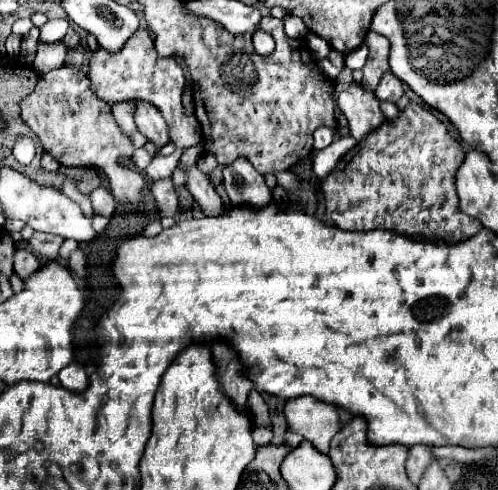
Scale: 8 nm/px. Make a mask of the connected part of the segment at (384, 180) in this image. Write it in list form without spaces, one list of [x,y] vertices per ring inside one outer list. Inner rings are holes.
[[[410,102],[396,120],[384,120],[374,132],[358,142],[336,168],[320,180],[320,190],[326,200],[326,218],[344,230],[374,230],[388,228],[400,234],[434,242],[458,242],[482,230],[482,224],[458,208],[456,172],[464,162],[464,148],[450,136],[446,126],[426,108]]]

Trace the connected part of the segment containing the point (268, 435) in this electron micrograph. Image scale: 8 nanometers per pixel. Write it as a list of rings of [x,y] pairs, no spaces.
[[[268,426],[254,428],[254,430],[252,430],[252,438],[254,438],[254,444],[256,444],[256,446],[266,446],[266,444],[270,444],[270,440],[272,440],[272,428],[268,428]]]

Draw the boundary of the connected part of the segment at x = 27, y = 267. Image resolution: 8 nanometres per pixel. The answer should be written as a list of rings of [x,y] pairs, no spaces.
[[[18,248],[16,252],[14,252],[14,272],[20,276],[20,278],[28,278],[28,276],[32,276],[36,270],[40,268],[40,260],[32,254],[32,252],[28,252],[26,248]]]

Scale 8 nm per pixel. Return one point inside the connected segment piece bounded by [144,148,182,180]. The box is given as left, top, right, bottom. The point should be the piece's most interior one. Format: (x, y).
(161, 166)

